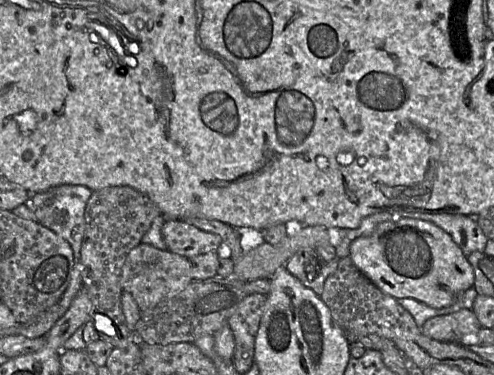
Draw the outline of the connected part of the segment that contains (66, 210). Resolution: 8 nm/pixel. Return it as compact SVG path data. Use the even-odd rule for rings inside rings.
M64 184L51 187L44 192L33 193L29 200L38 222L66 240L71 245L74 253L74 268L71 273L71 279L67 289L59 300L60 315L62 316L67 311L74 297L83 287L80 257L83 236L86 228L84 212L87 201L91 197L92 192L91 189L83 185L71 184L71 186L68 186L67 184Z

